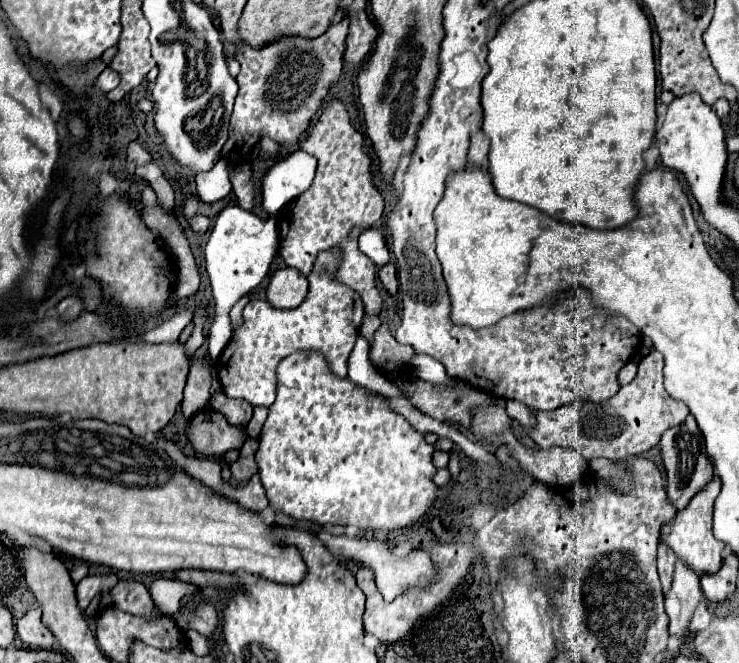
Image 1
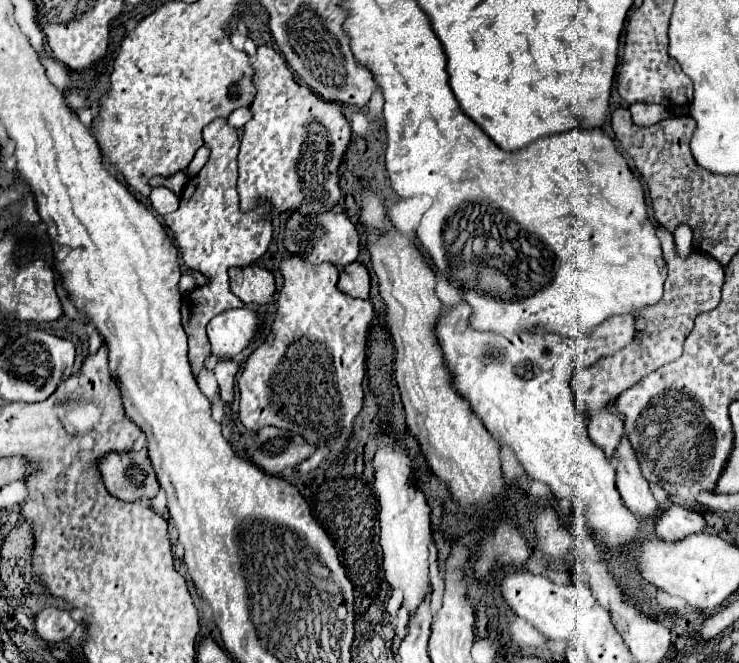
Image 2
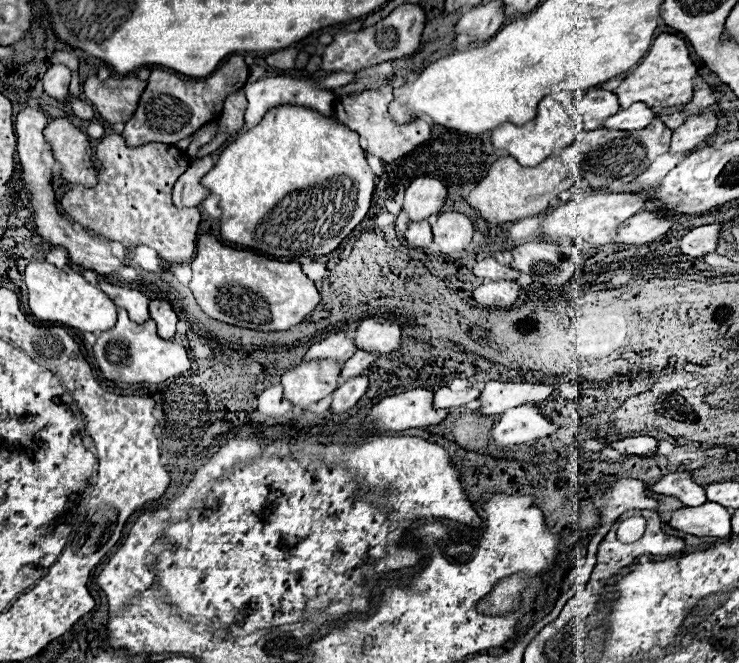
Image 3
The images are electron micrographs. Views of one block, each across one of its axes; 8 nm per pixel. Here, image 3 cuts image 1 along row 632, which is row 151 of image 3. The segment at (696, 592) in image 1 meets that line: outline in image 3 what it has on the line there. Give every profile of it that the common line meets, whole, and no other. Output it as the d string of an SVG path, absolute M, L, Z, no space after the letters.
M704 110L698 114L690 114L684 126L678 126L672 134L672 144L670 152L672 154L684 154L690 152L696 144L704 142L710 134L716 130L718 116L714 110Z

